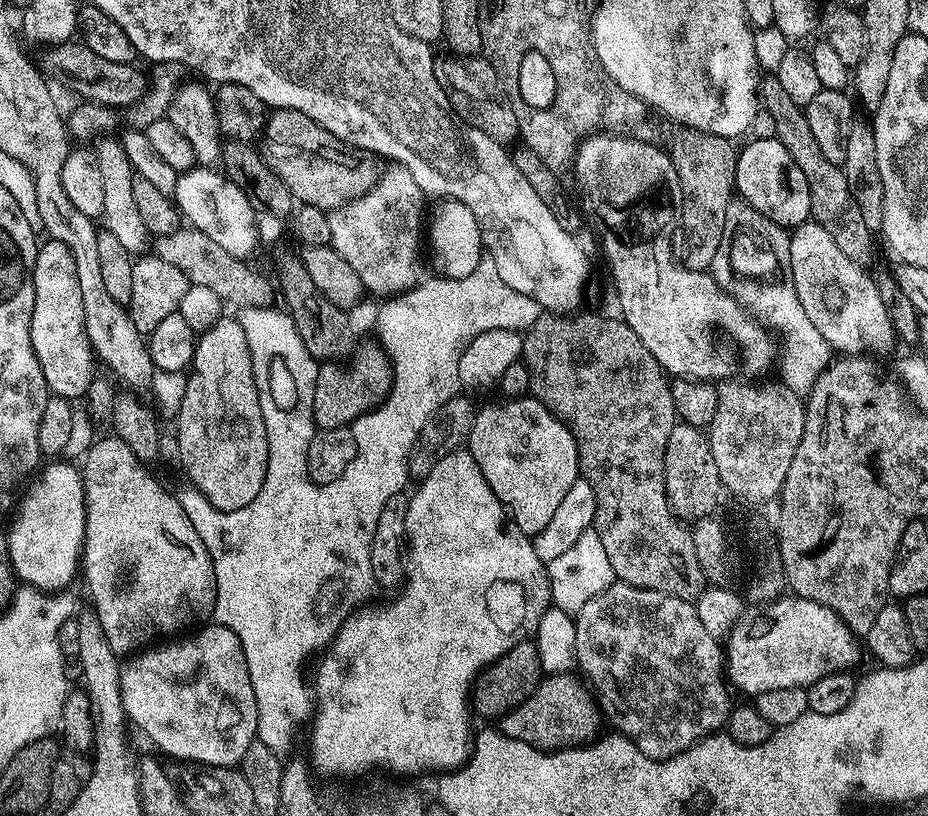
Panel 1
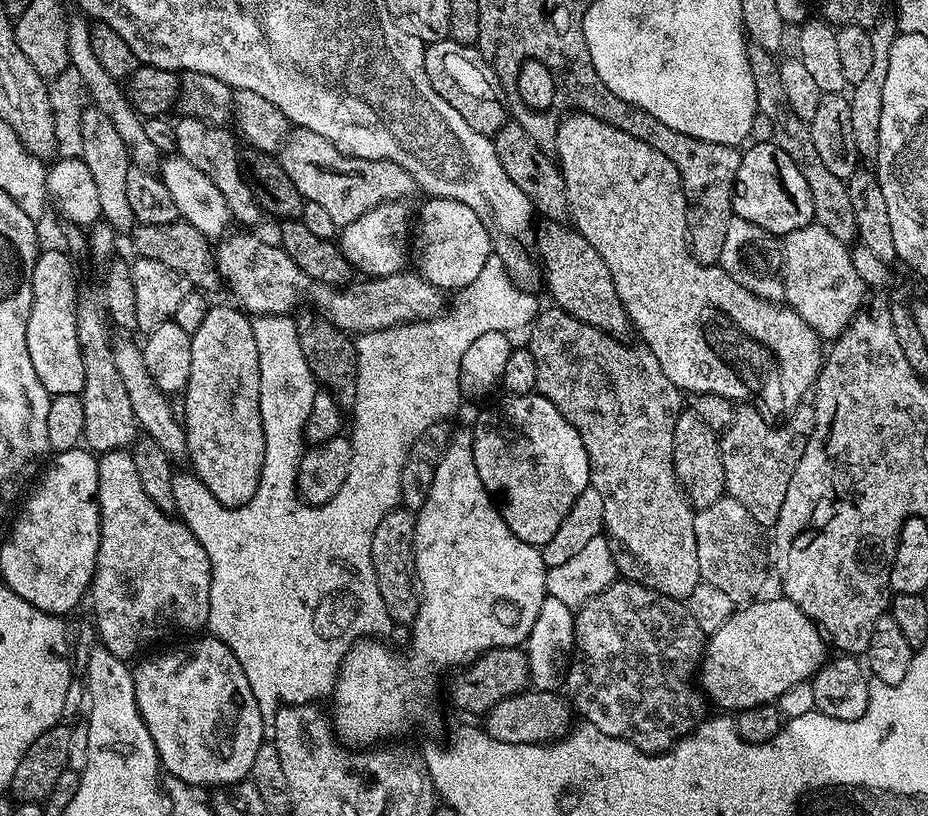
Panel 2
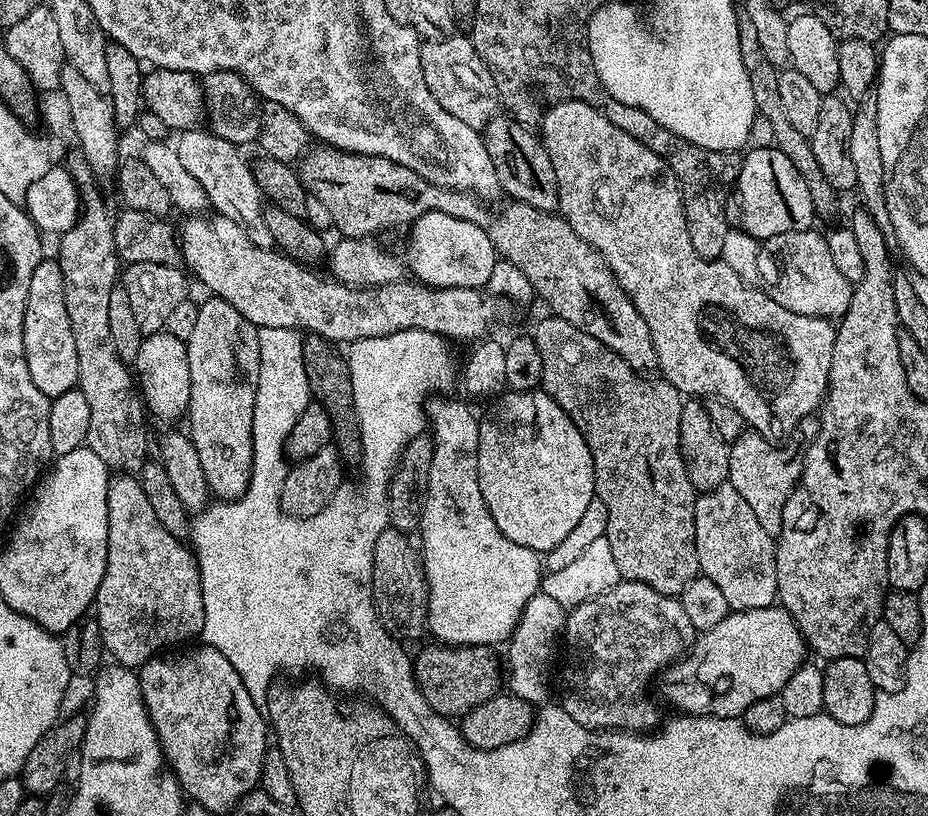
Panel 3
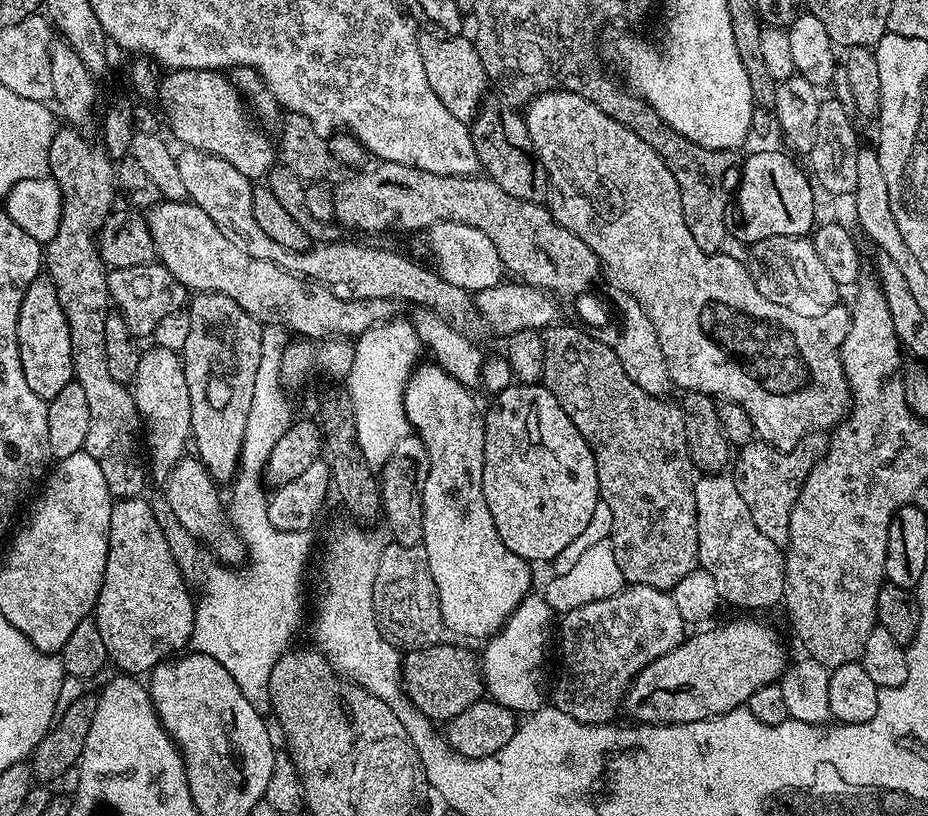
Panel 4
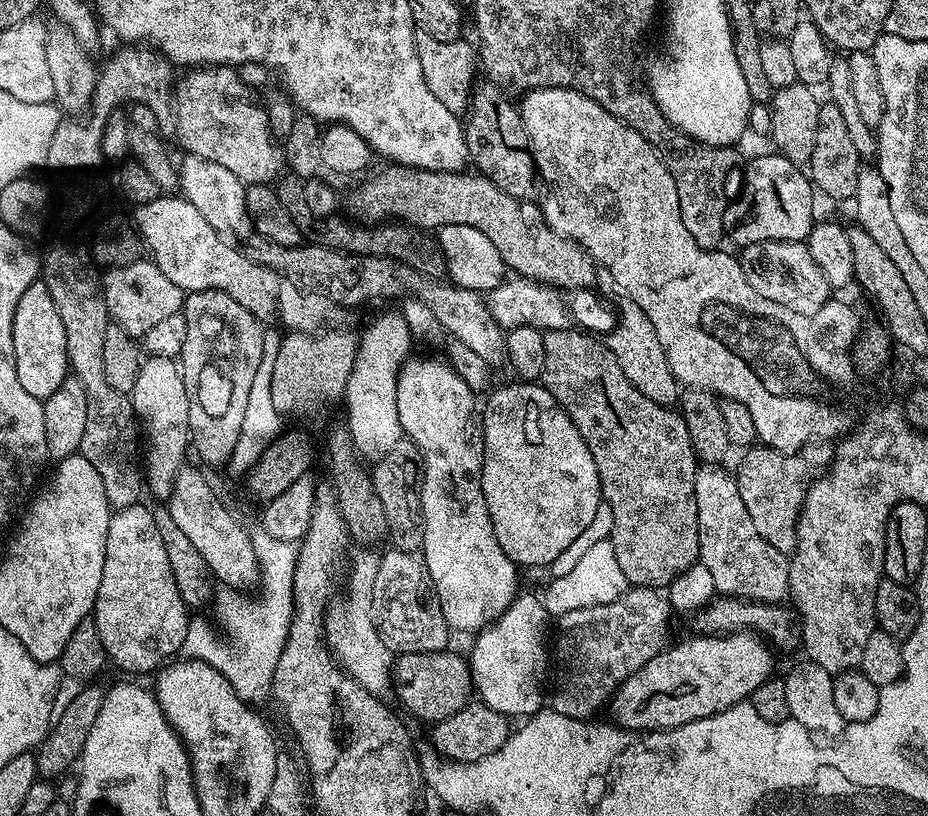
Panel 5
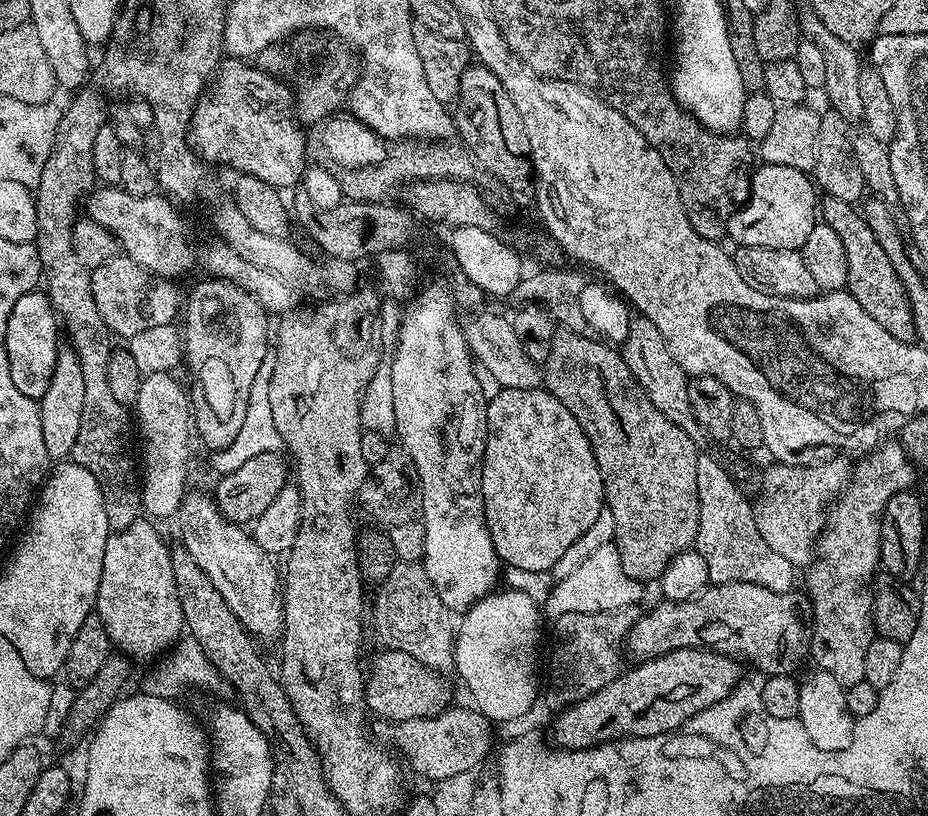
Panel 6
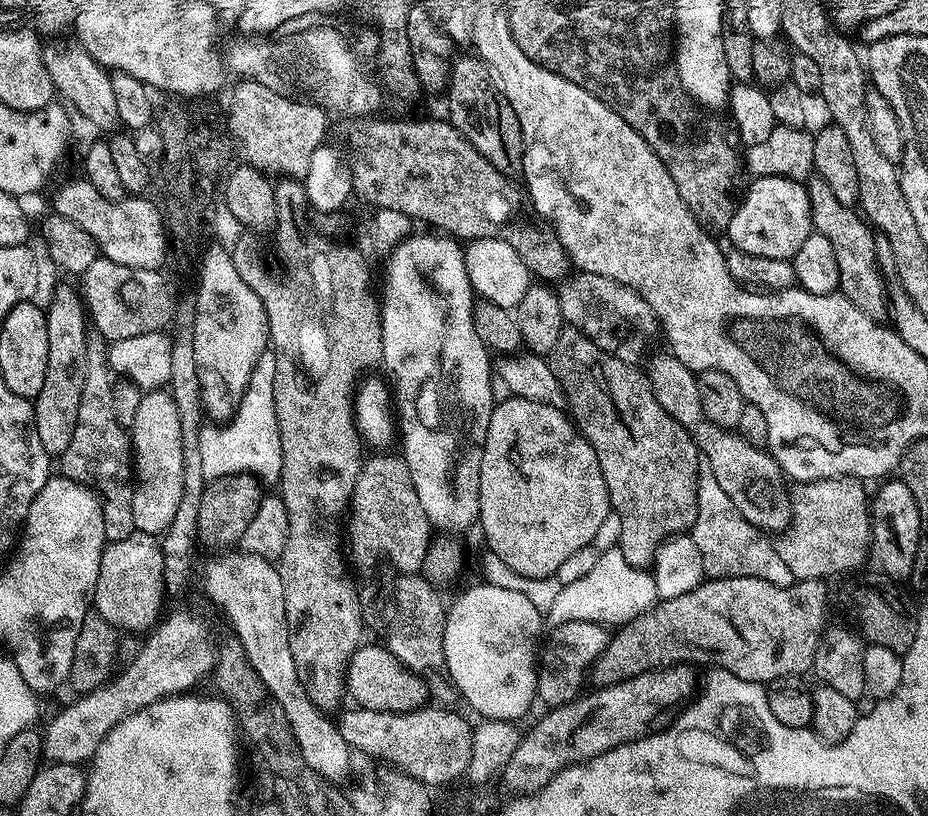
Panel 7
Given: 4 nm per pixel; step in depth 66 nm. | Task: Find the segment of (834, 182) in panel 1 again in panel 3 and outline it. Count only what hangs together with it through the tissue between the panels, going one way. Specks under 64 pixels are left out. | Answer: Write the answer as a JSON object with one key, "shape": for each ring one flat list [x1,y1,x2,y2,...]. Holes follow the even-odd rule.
{"shape":[[741,11,737,15,736,21,738,22,738,50,742,50,742,66,746,66,746,78,750,78,750,90,754,90,757,113,770,118,770,123,774,125,775,147,780,148,782,154,786,154,790,158,790,162,794,162,794,166,802,174,802,178,810,190,812,205,816,207,816,216,820,218,828,216,836,208,838,193,830,186,830,182,826,182,826,178,818,166,818,158,814,158,811,139,798,134,798,130,794,130,794,126,790,126,790,122,786,119,786,110,782,110,782,97,778,94,780,72,766,58,765,52,761,49,756,27,750,22,748,13]]}

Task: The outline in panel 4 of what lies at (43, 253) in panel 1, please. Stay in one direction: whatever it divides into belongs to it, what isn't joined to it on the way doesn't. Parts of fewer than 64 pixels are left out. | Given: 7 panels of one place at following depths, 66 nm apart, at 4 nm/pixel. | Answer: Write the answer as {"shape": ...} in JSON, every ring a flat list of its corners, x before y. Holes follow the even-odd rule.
{"shape":[[47,274,37,276,26,290,26,298,22,298,22,306,18,310,18,346,22,358,22,374,26,378,26,386,34,390,43,400,50,401,54,394,59,394,67,384,73,383,72,347,70,346,70,330,66,322,66,314,58,302,58,290]]}

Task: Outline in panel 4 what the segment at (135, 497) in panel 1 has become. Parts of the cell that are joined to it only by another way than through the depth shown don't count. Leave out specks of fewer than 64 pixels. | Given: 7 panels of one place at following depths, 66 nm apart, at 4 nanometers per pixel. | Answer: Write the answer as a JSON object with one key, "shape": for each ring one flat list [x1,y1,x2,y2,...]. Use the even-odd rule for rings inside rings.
{"shape":[[144,498,116,500,110,514,108,557,94,619,102,642,106,642,108,659,120,667,121,673,151,673,157,664,189,647,197,601,188,592,190,586,182,578,174,554,170,554,151,503]]}

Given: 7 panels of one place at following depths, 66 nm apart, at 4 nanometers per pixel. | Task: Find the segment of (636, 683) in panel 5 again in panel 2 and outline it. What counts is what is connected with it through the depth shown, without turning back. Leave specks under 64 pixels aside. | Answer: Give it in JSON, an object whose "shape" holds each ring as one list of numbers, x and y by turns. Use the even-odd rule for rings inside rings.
{"shape":[[757,598,737,607,732,617,722,622,722,626,718,626,718,630,707,637,704,645,704,659,698,669,699,687,711,703,713,700,720,707,717,709,728,714,741,712,750,706,776,702,781,694,792,686,811,681,830,656,830,644,820,625,814,623,806,614,802,614,802,610,794,606,794,602,783,598,764,599]]}

